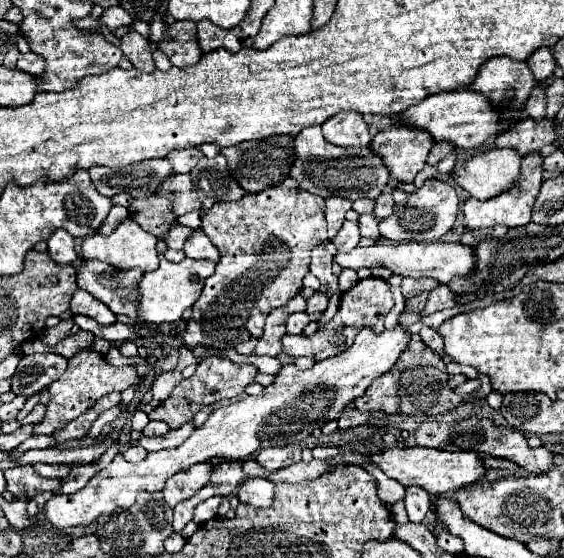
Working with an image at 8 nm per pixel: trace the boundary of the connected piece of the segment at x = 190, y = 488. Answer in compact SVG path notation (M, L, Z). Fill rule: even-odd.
M201 463L201 465L193 465L189 467L187 471L181 471L177 475L173 475L165 489L163 489L163 497L165 497L165 503L169 507L175 507L177 503L193 497L201 487L207 485L209 477L211 477L211 471L213 471L213 465L209 463Z

